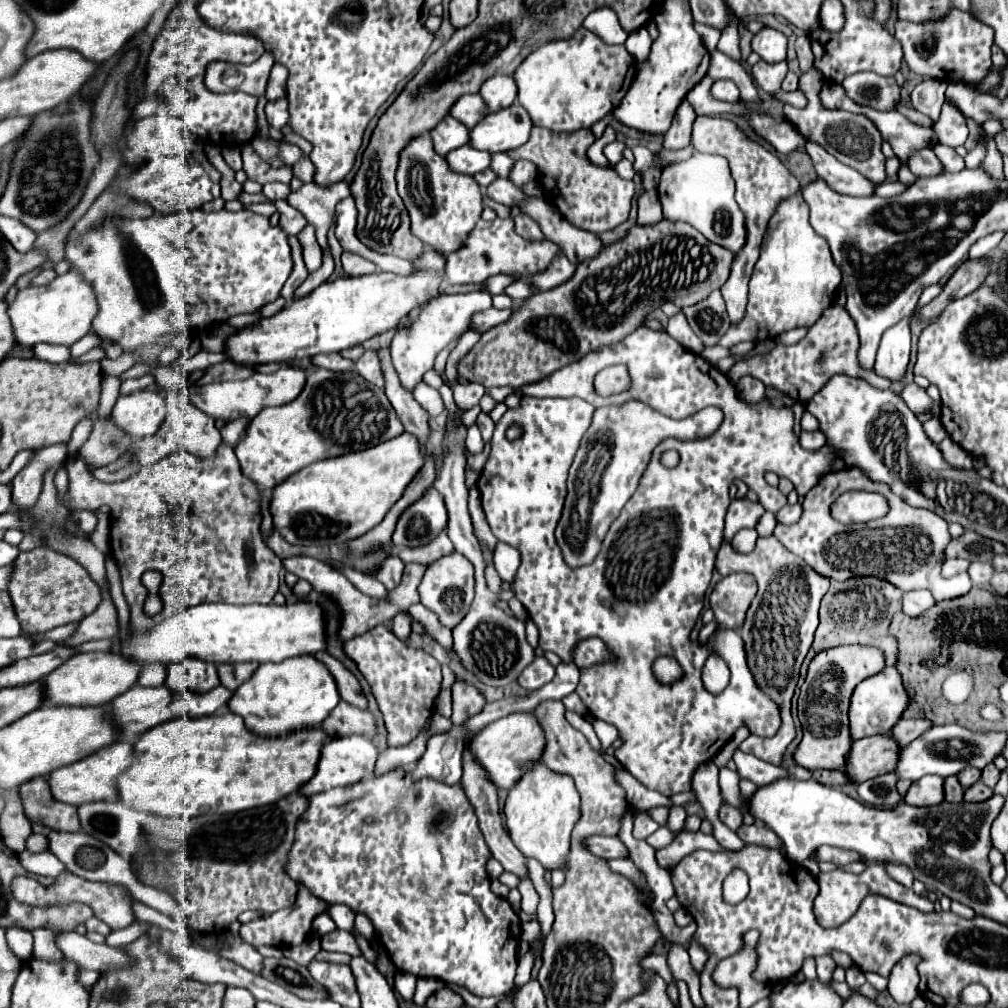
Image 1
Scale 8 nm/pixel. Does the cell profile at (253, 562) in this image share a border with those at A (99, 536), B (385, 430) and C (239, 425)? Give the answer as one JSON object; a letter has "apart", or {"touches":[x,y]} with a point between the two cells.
{"A":{"touches":[108,533]},"B":{"touches":[245,474]},"C":{"touches":[229,444]}}

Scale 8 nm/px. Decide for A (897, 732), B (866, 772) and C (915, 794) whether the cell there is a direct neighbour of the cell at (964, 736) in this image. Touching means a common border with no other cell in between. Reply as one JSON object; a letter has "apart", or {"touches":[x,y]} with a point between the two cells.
{"A":{"touches":[916,737]},"B":{"touches":[896,760]},"C":{"touches":[928,774]}}

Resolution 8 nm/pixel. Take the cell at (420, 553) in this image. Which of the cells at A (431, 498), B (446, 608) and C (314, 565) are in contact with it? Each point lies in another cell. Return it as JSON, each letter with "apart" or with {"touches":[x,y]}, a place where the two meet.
{"A":{"touches":[422,544]},"B":{"touches":[440,556]},"C":{"touches":[416,562]}}

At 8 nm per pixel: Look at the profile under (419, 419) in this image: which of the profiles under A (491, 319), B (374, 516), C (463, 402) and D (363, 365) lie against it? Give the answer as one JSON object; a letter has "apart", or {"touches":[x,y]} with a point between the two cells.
{"A":"apart","B":{"touches":[417,441]},"C":"apart","D":{"touches":[381,368]}}

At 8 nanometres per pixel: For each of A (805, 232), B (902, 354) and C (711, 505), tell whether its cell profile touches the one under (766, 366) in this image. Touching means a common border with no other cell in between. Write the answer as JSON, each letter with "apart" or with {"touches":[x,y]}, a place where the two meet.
{"A":{"touches":[821,314]},"B":{"touches":[881,376]},"C":{"touches":[730,380]}}

